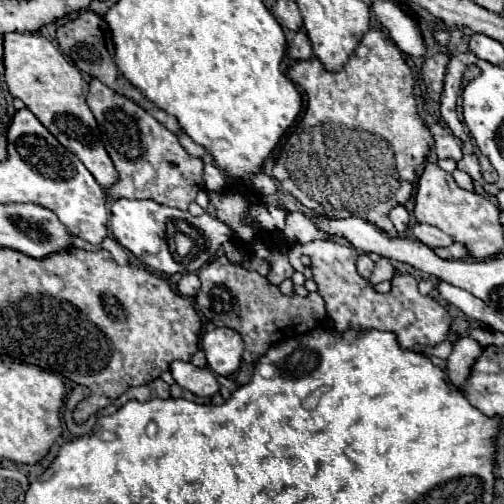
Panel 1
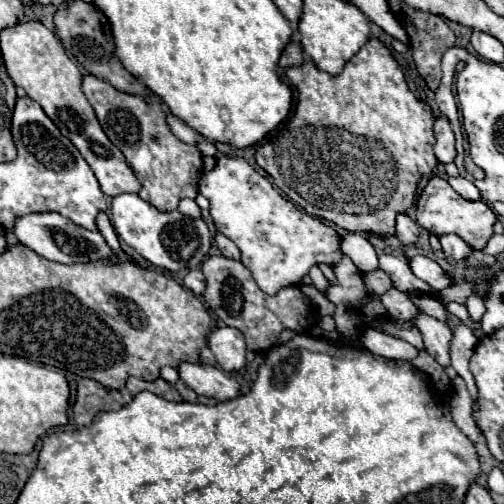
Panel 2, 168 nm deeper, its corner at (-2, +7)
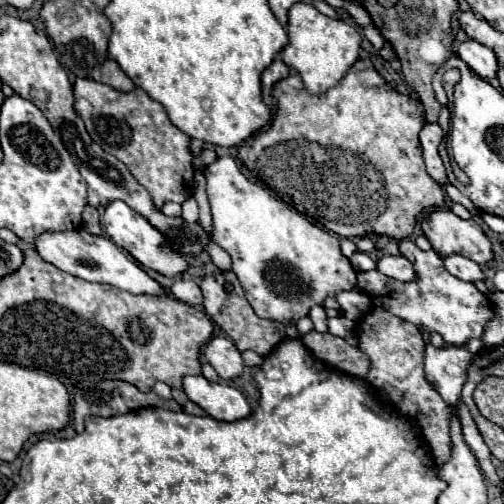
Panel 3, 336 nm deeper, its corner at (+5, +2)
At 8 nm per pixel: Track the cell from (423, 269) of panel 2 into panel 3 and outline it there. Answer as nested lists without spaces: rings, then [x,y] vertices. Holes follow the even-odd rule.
[[[385,254],[383,258],[377,260],[377,270],[389,278],[409,282],[413,280],[413,266],[405,256],[389,256]]]

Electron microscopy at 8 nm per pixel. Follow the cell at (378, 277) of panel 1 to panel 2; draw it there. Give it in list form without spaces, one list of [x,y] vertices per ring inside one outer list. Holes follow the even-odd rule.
[[[374,269],[370,273],[364,273],[364,283],[366,283],[368,291],[372,291],[378,297],[384,295],[392,287],[392,279],[382,269]]]

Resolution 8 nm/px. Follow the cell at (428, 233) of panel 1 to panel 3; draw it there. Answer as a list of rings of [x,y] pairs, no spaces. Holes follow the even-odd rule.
[[[459,254],[443,258],[443,264],[445,264],[445,268],[453,276],[457,276],[459,280],[465,280],[465,282],[477,282],[477,280],[485,280],[487,278],[485,272],[483,272],[483,268],[477,262],[469,260],[469,258],[463,258]]]

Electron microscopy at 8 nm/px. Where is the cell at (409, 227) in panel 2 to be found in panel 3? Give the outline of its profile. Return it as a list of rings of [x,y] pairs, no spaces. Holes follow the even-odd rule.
[[[401,240],[401,254],[413,264],[415,280],[399,282],[389,276],[365,276],[357,274],[357,290],[371,298],[373,304],[385,308],[393,316],[415,324],[421,332],[439,332],[445,344],[465,346],[471,338],[481,338],[485,326],[495,318],[491,300],[483,296],[475,284],[461,282],[447,272],[443,260],[433,250],[421,250],[413,240]]]

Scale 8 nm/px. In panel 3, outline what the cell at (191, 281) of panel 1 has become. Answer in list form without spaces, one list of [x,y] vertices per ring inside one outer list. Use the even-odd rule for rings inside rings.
[[[181,278],[177,280],[173,286],[171,286],[171,292],[173,296],[179,300],[179,302],[185,302],[189,306],[195,306],[199,308],[203,304],[203,296],[201,296],[201,288],[195,280],[189,280],[189,278]]]

